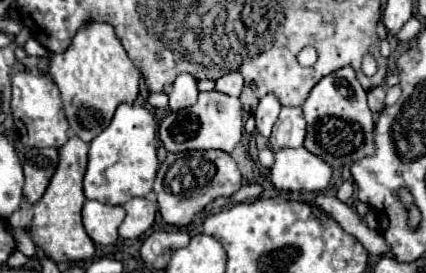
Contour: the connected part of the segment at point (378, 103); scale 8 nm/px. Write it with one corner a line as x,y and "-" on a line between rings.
384,86
372,88
368,92
368,106
372,112
380,112
384,108

